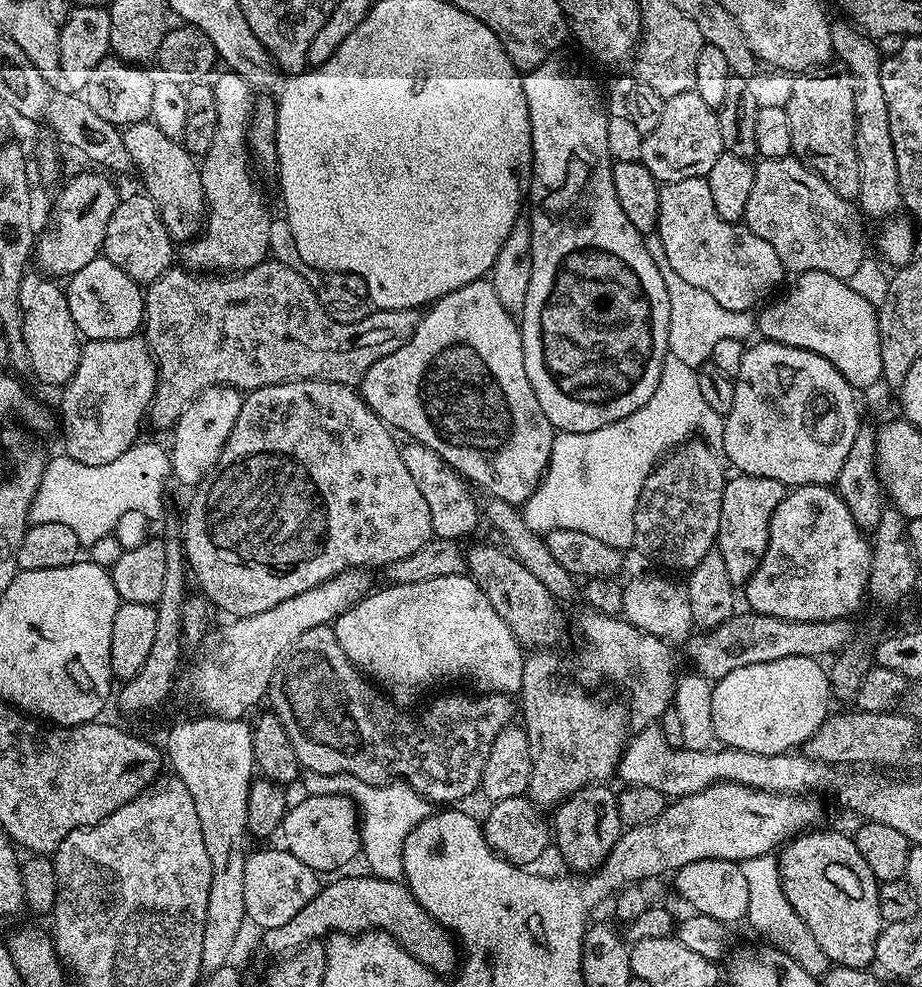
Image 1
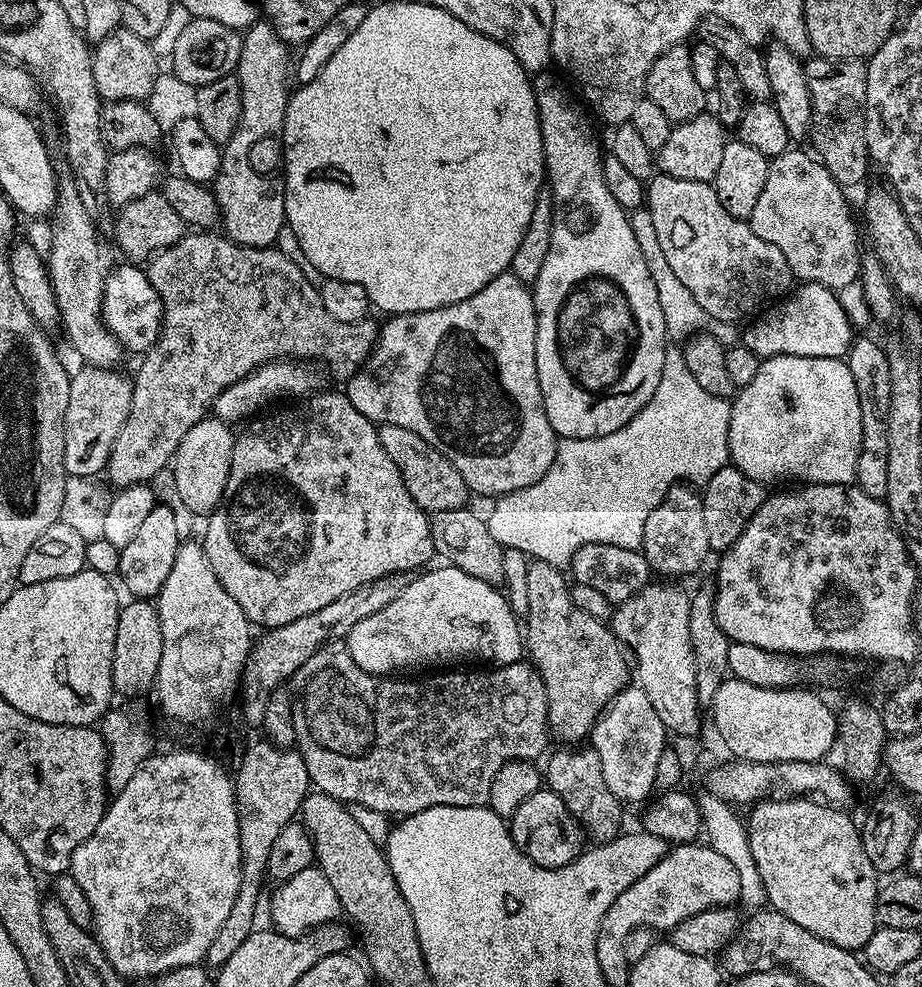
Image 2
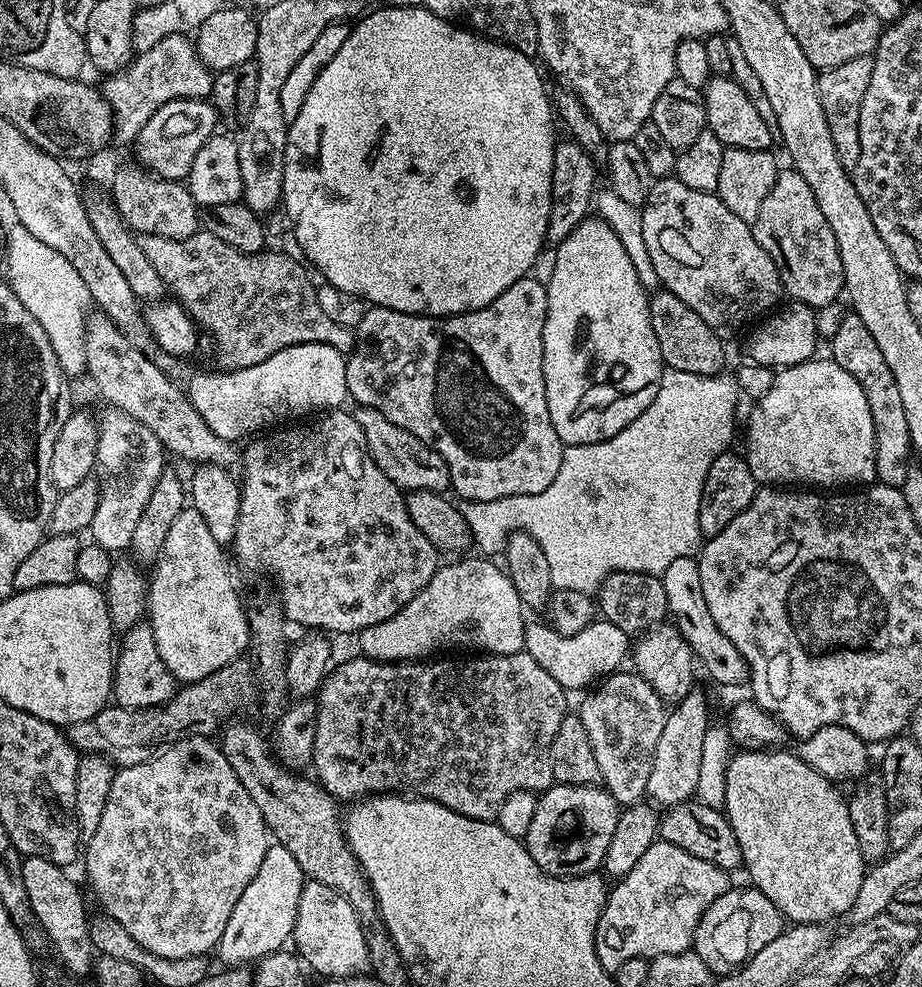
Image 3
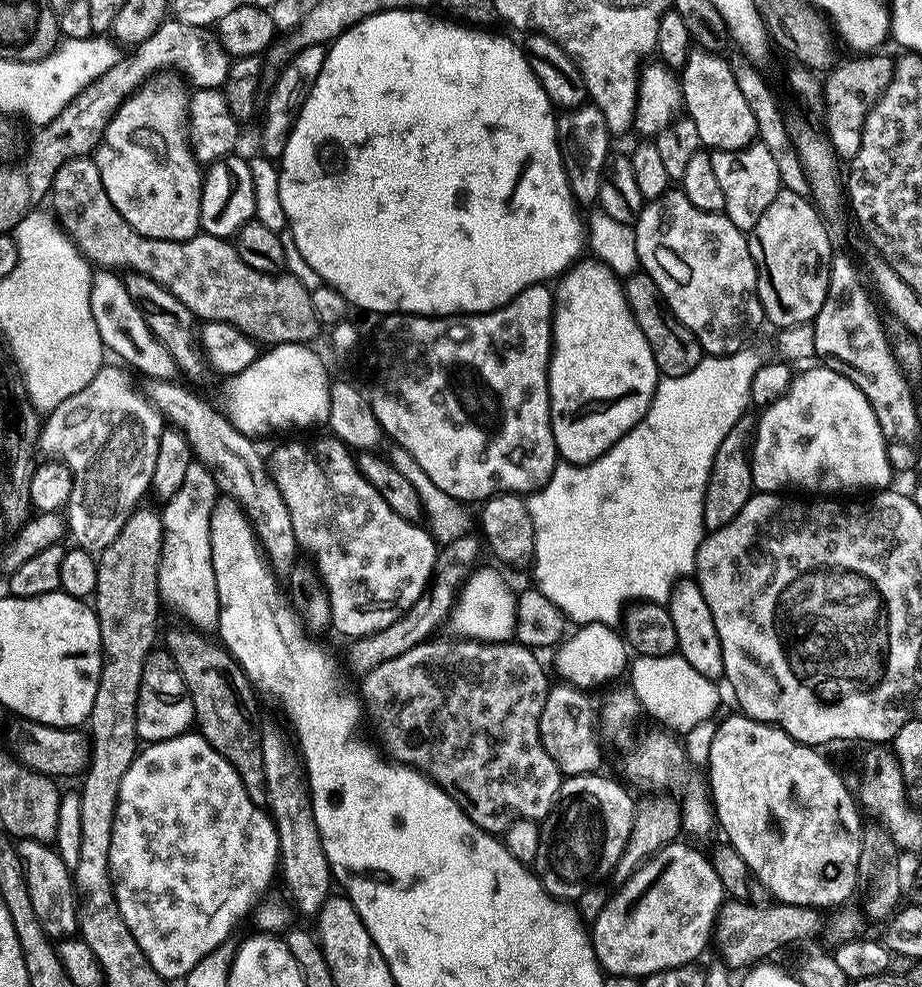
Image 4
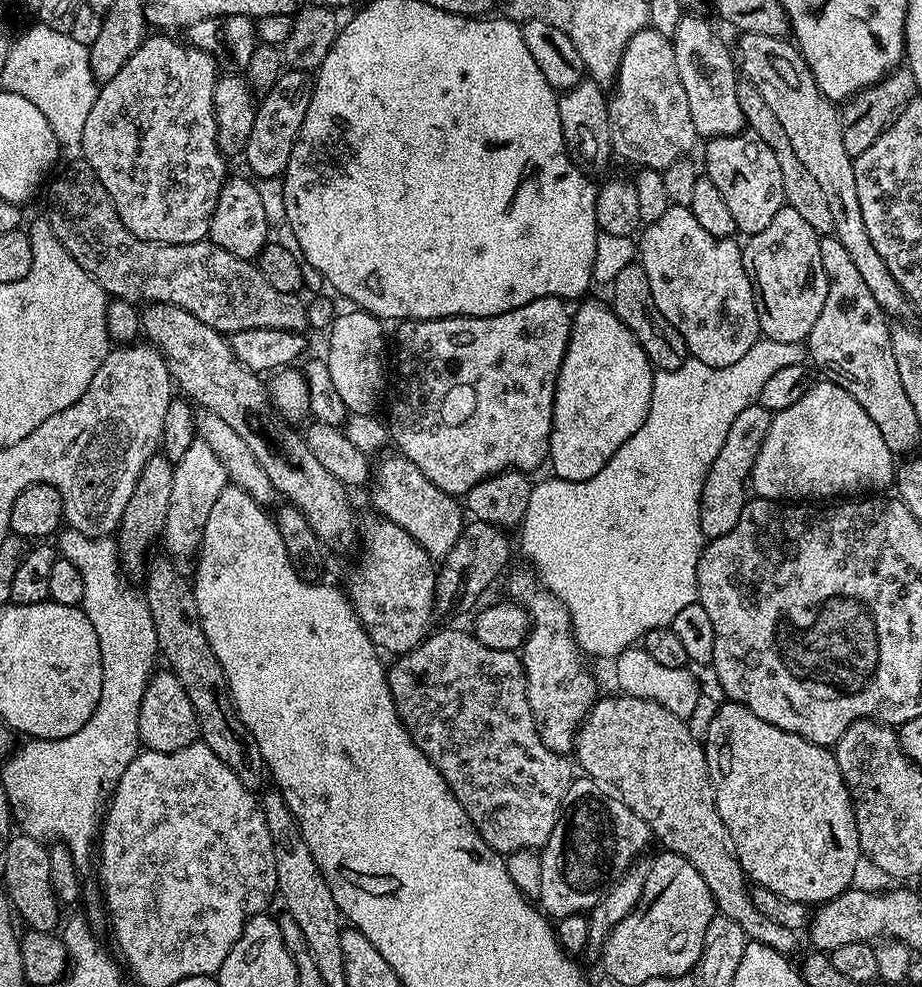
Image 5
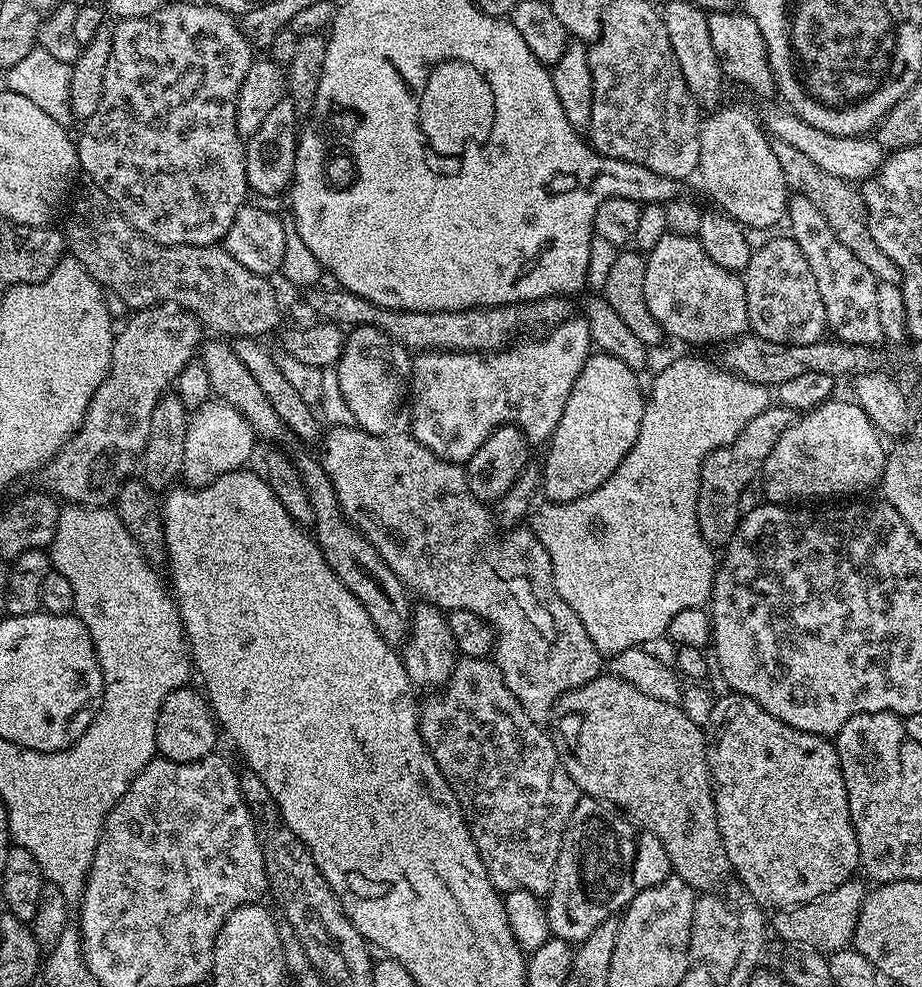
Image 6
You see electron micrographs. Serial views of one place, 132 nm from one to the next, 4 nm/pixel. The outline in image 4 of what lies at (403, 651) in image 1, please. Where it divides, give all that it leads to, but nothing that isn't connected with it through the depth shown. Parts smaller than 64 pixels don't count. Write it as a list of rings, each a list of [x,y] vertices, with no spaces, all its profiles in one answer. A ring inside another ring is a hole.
[[[477,567],[462,585],[450,613],[451,635],[466,640],[479,640],[489,644],[508,642],[516,635],[518,596],[504,581],[500,572],[492,568]]]

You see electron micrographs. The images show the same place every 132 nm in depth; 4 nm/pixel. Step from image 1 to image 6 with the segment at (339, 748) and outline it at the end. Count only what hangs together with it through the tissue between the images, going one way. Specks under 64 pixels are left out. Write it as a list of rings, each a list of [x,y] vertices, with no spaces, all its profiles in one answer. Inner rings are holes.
[[[466,656],[457,659],[456,669],[450,674],[450,678],[444,683],[443,688],[425,696],[428,697],[425,700],[423,697],[418,708],[420,733],[426,742],[426,746],[432,752],[438,770],[442,770],[450,790],[454,790],[454,794],[458,798],[464,820],[467,822],[470,834],[474,838],[474,846],[482,858],[482,866],[486,866],[486,874],[490,878],[490,882],[496,888],[496,891],[501,894],[514,890],[526,890],[541,898],[547,897],[548,887],[552,885],[554,866],[558,862],[558,850],[562,846],[562,834],[566,830],[566,822],[570,822],[570,814],[574,814],[574,806],[582,798],[580,788],[570,778],[557,741],[551,735],[548,737],[543,732],[545,729],[528,717],[526,710],[522,710],[518,698],[514,698],[514,694],[510,694],[496,663],[483,656]]]

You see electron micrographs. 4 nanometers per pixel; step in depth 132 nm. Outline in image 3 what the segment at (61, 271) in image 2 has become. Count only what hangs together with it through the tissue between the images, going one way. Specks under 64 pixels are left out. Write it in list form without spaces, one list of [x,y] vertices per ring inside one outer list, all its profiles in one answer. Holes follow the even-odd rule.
[[[92,314],[87,317],[84,325],[84,349],[86,350],[86,376],[96,383],[96,388],[100,391],[100,396],[105,401],[105,405],[122,410],[126,414],[130,414],[130,418],[134,418],[138,422],[142,422],[142,426],[146,426],[146,430],[150,430],[154,434],[154,438],[158,438],[158,442],[162,442],[165,453],[181,456],[184,460],[193,460],[193,465],[201,464],[219,464],[220,467],[231,469],[232,463],[237,463],[238,448],[231,440],[223,440],[218,438],[218,434],[214,434],[210,430],[210,426],[206,426],[206,422],[202,422],[202,414],[198,414],[198,410],[194,410],[194,406],[188,401],[187,395],[176,384],[168,381],[169,377],[159,368],[155,361],[143,352],[139,352],[126,337],[122,334],[122,330],[118,330],[118,326],[114,326],[114,322],[110,322],[110,318],[103,314]]]

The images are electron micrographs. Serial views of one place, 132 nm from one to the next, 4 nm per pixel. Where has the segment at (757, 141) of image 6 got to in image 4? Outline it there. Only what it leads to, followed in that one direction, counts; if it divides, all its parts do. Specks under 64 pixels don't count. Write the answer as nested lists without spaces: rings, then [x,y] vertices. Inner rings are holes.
[[[753,142],[738,152],[713,151],[711,158],[714,175],[718,177],[718,187],[722,190],[724,215],[730,218],[730,222],[734,222],[734,226],[738,226],[740,232],[751,232],[754,226],[758,226],[758,218],[762,218],[766,206],[774,202],[782,187],[774,157],[764,144]]]

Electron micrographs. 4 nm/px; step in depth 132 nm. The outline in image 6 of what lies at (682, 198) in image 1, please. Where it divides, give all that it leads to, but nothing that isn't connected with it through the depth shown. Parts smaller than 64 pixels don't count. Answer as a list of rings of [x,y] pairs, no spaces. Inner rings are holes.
[[[669,234],[646,254],[646,306],[669,337],[688,344],[731,342],[749,331],[746,290],[737,273],[726,270],[702,250],[695,236]]]

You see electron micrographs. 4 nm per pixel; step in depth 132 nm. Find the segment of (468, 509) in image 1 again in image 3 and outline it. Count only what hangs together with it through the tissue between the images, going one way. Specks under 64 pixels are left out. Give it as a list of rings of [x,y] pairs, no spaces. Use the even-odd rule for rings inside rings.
[[[357,407],[354,415],[358,426],[362,426],[362,434],[366,434],[368,453],[374,458],[378,470],[382,470],[386,478],[390,478],[390,482],[394,482],[405,493],[426,490],[444,494],[449,491],[448,467],[442,454],[438,454],[438,450],[414,438],[410,430],[402,430],[402,426],[394,426],[394,422],[390,422],[386,414],[378,414],[378,410]]]

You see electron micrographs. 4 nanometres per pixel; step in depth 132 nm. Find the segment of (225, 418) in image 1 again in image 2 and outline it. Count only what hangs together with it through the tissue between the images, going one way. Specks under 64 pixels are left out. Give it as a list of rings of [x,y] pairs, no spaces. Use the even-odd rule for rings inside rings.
[[[205,418],[186,430],[186,438],[182,438],[170,465],[170,479],[176,483],[178,498],[182,498],[193,517],[207,517],[220,505],[230,478],[233,443],[233,429],[223,420]]]

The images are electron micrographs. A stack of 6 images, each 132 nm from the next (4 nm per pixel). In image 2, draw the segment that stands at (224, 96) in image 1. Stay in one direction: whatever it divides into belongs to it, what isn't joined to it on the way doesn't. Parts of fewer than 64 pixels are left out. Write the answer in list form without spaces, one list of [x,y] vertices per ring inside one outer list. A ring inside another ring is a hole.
[[[260,18],[255,22],[247,25],[246,31],[242,36],[240,45],[240,57],[236,63],[235,78],[240,84],[240,121],[234,130],[232,137],[228,139],[228,143],[223,145],[220,153],[220,169],[214,181],[214,191],[216,201],[220,207],[220,224],[222,225],[223,235],[227,236],[235,244],[245,244],[251,248],[271,248],[275,245],[278,234],[286,227],[286,190],[284,189],[284,119],[286,118],[286,106],[290,95],[290,87],[288,88],[288,80],[290,84],[290,56],[288,60],[289,45],[284,43],[284,39],[272,29],[272,25],[267,19]]]

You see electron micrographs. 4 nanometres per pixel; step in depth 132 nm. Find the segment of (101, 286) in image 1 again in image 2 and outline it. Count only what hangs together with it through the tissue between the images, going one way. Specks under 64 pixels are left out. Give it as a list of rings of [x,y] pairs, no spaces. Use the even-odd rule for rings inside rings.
[[[132,262],[123,263],[118,265],[113,272],[111,269],[104,277],[100,317],[104,319],[104,325],[110,330],[110,334],[114,334],[114,338],[118,338],[118,342],[124,347],[125,353],[143,354],[152,347],[152,343],[160,336],[160,327],[164,321],[162,298],[158,298],[158,290],[154,290],[154,286],[150,286],[150,278],[143,267]]]

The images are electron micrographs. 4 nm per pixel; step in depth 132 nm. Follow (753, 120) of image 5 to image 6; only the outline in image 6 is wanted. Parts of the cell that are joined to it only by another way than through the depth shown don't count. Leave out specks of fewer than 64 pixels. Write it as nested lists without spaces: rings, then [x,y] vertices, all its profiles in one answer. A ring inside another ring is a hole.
[[[772,140],[772,149],[774,158],[778,158],[778,162],[782,166],[782,174],[786,174],[789,189],[797,196],[810,198],[810,202],[814,202],[814,206],[818,206],[818,210],[822,210],[822,218],[826,218],[826,222],[830,222],[830,230],[834,230],[838,242],[842,242],[842,246],[846,246],[846,250],[850,250],[850,254],[854,254],[854,258],[858,258],[858,262],[866,265],[866,270],[870,270],[870,274],[874,274],[876,281],[882,283],[899,281],[898,266],[894,266],[894,262],[890,262],[890,258],[886,258],[886,254],[880,249],[878,242],[874,242],[874,238],[870,238],[868,211],[864,205],[863,195],[857,189],[855,192],[852,189],[855,187],[849,181],[834,178],[830,174],[818,170],[818,166],[814,166],[814,162],[810,162],[810,158],[806,158],[806,154],[794,150],[794,146],[786,146],[786,142],[781,140]]]

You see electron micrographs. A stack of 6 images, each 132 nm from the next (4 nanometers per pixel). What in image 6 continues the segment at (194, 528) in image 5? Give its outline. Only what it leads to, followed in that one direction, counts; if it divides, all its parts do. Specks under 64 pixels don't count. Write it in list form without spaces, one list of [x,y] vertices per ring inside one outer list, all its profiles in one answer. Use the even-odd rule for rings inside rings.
[[[219,398],[207,400],[188,417],[186,447],[182,453],[183,483],[193,488],[205,488],[222,474],[241,471],[257,443],[254,429],[232,406]]]

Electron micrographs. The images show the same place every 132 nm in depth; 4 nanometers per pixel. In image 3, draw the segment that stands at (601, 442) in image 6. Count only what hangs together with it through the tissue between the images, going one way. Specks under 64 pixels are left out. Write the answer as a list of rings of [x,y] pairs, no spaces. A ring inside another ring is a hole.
[[[589,218],[555,252],[552,273],[546,276],[548,317],[542,330],[546,406],[550,406],[550,422],[554,422],[564,445],[597,444],[626,430],[652,405],[666,365],[662,350],[658,350],[658,338],[654,338],[654,326],[650,326],[649,293],[638,282],[634,262],[630,262],[618,234],[604,220]]]

